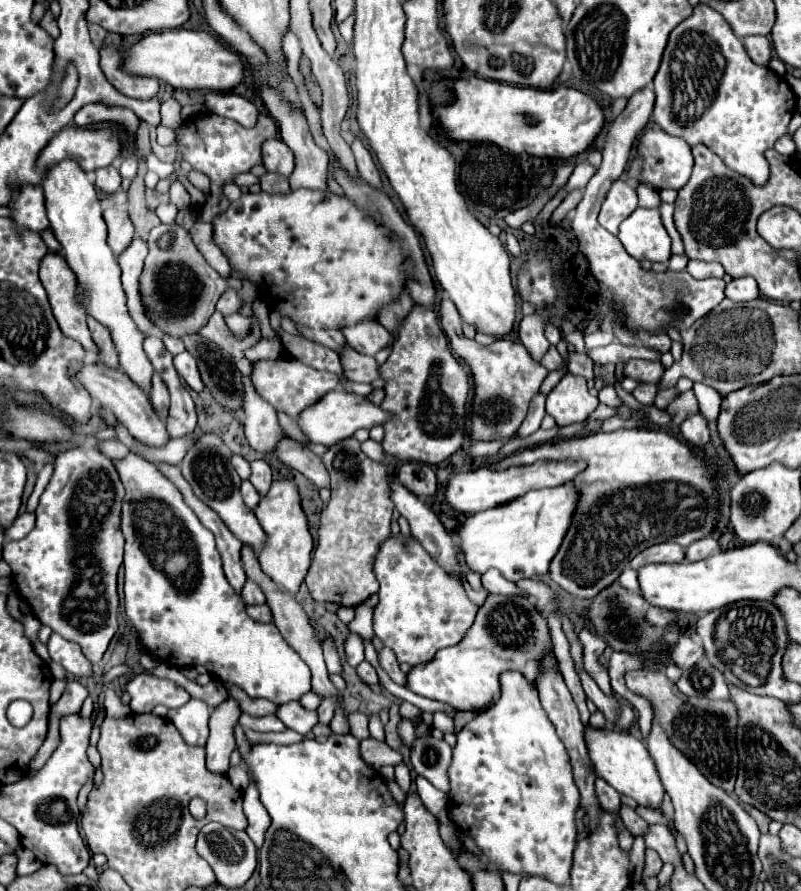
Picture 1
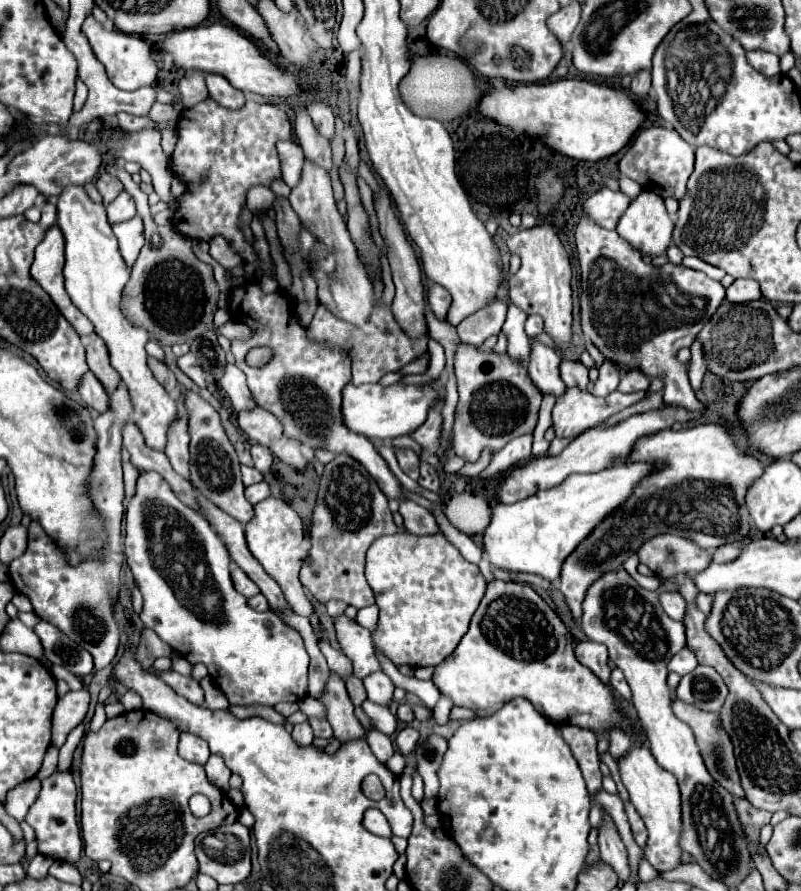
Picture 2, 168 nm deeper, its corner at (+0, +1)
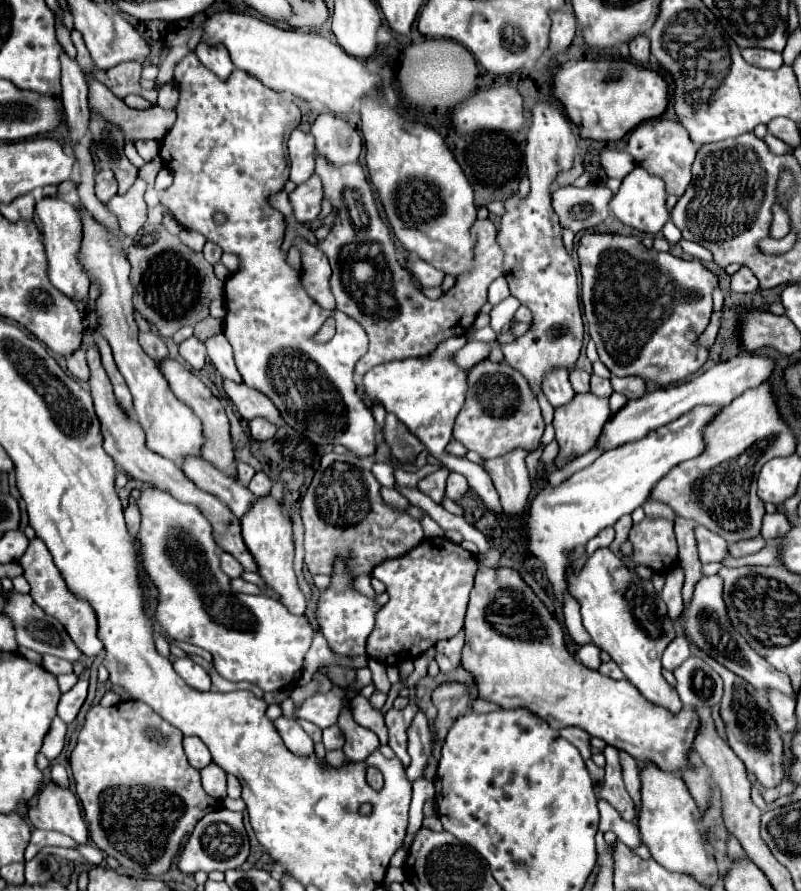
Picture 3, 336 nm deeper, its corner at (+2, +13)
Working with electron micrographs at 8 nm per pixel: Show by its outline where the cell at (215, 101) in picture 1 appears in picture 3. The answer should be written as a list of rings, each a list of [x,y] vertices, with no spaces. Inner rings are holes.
[[[199,43],[195,47],[195,55],[199,57],[199,61],[213,71],[219,79],[227,79],[227,75],[233,71],[233,63],[229,53],[225,51],[225,47],[221,45],[207,45],[207,43]]]

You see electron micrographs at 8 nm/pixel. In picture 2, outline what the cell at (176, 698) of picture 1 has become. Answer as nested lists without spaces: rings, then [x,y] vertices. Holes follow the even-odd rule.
[[[165,671],[159,675],[159,679],[163,683],[167,683],[177,695],[185,697],[187,701],[195,703],[195,705],[201,705],[203,703],[203,689],[199,687],[199,681],[191,679],[191,677],[183,677],[175,671]]]

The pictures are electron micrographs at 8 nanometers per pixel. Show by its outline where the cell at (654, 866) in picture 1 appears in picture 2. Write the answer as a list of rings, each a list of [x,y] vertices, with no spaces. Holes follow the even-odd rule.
[[[633,745],[631,751],[627,751],[623,757],[617,759],[617,767],[621,773],[621,781],[625,789],[629,791],[629,799],[641,819],[647,825],[649,831],[649,841],[645,851],[645,859],[661,873],[675,869],[681,861],[681,851],[679,851],[679,827],[681,827],[681,797],[679,797],[679,787],[677,781],[669,771],[659,767],[659,763],[653,759],[649,747],[645,745]]]

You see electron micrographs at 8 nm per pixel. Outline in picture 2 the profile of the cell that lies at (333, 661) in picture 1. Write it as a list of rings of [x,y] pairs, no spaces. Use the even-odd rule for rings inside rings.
[[[271,495],[265,501],[255,505],[255,517],[245,525],[245,537],[247,537],[247,545],[249,545],[249,551],[253,553],[253,557],[263,565],[263,569],[283,589],[283,595],[285,595],[289,607],[297,615],[311,617],[313,615],[313,605],[305,597],[303,585],[299,581],[299,569],[301,569],[301,565],[307,557],[307,551],[301,545],[303,537],[305,537],[301,517],[281,497]]]

